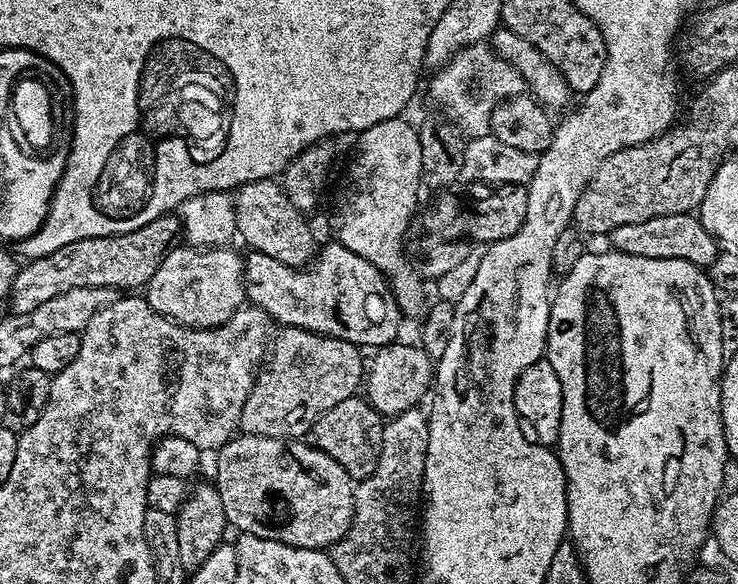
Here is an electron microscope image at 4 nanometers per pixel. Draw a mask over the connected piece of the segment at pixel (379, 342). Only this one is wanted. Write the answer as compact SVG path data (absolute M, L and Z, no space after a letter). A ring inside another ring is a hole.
M335 240L321 245L312 268L296 269L277 262L261 252L249 251L244 261L244 295L247 303L261 308L269 321L283 327L308 329L322 336L338 337L359 348L375 350L397 341L402 313L389 287L387 277L376 266L367 262L361 255L347 250Z

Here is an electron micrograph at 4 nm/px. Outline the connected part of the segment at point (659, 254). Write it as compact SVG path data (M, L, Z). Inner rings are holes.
M691 212L666 214L662 218L650 218L646 222L634 222L630 226L615 228L610 234L611 247L618 252L634 254L638 258L678 258L705 270L711 268L718 251L718 241L702 226L699 215Z

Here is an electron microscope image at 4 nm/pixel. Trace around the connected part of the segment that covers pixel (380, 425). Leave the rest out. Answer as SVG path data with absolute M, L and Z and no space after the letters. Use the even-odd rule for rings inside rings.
M354 395L346 398L346 402L338 402L338 406L326 410L326 414L316 419L310 440L315 447L330 454L330 458L334 458L334 462L338 462L338 466L342 466L353 481L359 482L366 479L374 466L378 466L385 423L385 417L375 412L367 399Z

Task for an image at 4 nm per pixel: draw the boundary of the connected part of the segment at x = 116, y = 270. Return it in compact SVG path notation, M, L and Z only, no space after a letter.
M165 214L154 218L154 222L146 222L146 226L133 232L82 238L78 242L70 242L70 246L62 246L62 250L46 254L46 258L29 260L17 271L12 283L11 311L15 314L26 314L37 306L42 306L42 302L49 298L55 298L57 294L66 294L66 290L78 290L78 286L117 290L143 289L150 278L154 278L154 270L162 266L166 254L172 251L179 241L176 239L181 239L181 236L179 215Z

